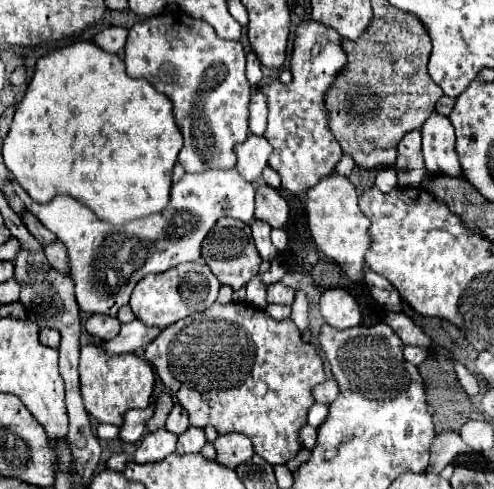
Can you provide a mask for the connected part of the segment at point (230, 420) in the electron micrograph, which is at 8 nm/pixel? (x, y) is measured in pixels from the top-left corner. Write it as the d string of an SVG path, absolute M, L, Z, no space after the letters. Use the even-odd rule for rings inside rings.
M250 303L214 305L204 313L190 315L166 327L146 347L144 357L154 367L158 379L188 411L190 425L200 429L212 425L220 435L242 433L252 441L254 451L272 465L284 465L304 449L300 429L306 425L308 409L316 403L312 389L324 383L326 373L316 345L302 341L300 329L292 319L276 321L264 309L252 307Z

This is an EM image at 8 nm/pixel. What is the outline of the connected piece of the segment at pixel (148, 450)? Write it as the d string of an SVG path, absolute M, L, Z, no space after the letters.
M166 429L148 433L138 443L138 449L134 453L134 459L138 463L154 463L154 461L160 461L166 455L170 455L170 453L176 451L176 441L178 441L178 435L172 435Z

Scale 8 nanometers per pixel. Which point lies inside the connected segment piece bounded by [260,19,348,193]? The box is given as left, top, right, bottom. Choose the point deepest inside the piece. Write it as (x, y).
(298, 121)

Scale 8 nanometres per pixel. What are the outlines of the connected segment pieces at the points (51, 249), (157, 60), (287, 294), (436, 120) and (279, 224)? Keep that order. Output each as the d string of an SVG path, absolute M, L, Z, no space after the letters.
M54 241L52 245L44 247L44 253L46 253L48 263L50 263L56 271L68 275L68 253L64 251L64 245L62 245L60 241Z
M162 13L162 15L156 15L156 17L148 17L144 21L138 21L130 29L128 41L126 41L126 47L124 47L124 63L126 63L126 71L128 71L130 77L142 77L142 79L150 81L156 91L164 93L172 101L174 119L176 119L176 125L180 127L182 137L184 137L184 147L182 147L182 151L178 155L178 161L180 161L180 165L184 167L186 173L198 173L198 171L206 171L206 169L234 169L236 167L234 145L242 143L248 137L248 103L250 103L250 97L252 97L252 85L250 85L250 81L246 77L246 51L244 51L240 41L220 39L216 35L216 31L212 31L212 27L208 27L208 23L204 23L200 19L192 19L190 15L184 15L184 13Z
M272 283L268 285L268 303L278 303L278 305L292 305L296 297L296 291L292 287L286 287L282 283Z
M436 113L422 125L422 153L430 173L442 173L456 179L464 177L454 151L454 127L448 117Z
M260 185L256 191L256 213L254 219L268 223L272 229L282 229L288 221L288 203L268 185Z

